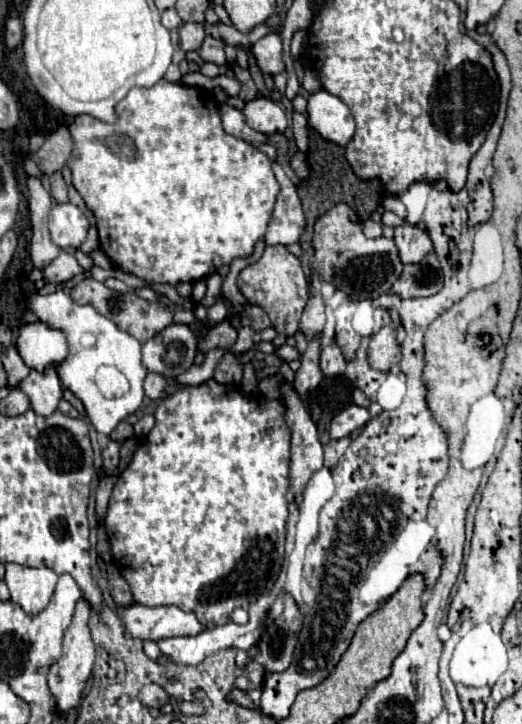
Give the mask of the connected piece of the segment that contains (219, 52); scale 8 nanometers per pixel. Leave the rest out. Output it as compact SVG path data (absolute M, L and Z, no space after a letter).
M206 36L204 42L202 42L202 48L198 50L200 58L204 62L212 62L212 64L226 64L226 52L224 52L224 42L222 40L216 40L212 36Z

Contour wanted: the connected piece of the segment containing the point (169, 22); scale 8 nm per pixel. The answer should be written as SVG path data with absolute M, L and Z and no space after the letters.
M168 8L168 10L162 12L162 24L164 24L168 30L174 30L174 28L180 28L182 20L180 20L180 16L176 14L174 8Z

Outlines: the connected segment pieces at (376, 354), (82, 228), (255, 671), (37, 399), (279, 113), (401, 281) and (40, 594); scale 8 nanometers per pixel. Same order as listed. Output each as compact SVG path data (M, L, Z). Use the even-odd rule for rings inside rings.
M386 324L378 334L372 336L368 346L368 360L372 368L390 370L400 362L400 342L392 324Z
M70 202L54 204L48 216L52 242L60 248L78 248L88 234L88 220L82 210Z
M250 660L246 664L246 670L236 678L236 686L244 692L252 690L252 688L260 688L264 682L264 674L266 674L266 668L260 666L260 662Z
M52 366L44 368L42 372L30 370L30 376L20 384L20 390L28 394L32 410L40 416L50 416L58 408L64 392L60 378Z
M258 98L258 100L246 102L244 116L246 116L246 122L250 128L254 128L256 132L268 134L268 136L276 134L276 132L284 132L288 126L284 110L268 98Z
M434 252L426 254L422 262L404 266L402 276L394 282L392 292L400 294L402 298L420 298L436 294L444 284L442 266Z
M6 564L6 578L10 600L16 602L28 616L40 614L54 594L58 576L50 568L28 568Z

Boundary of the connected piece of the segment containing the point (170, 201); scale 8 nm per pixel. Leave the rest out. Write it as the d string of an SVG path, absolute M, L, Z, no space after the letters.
M160 80L150 88L140 86L132 88L128 96L116 104L116 116L118 118L114 124L106 124L88 114L82 114L76 116L74 122L70 124L70 132L74 138L74 150L68 158L68 166L72 170L72 184L96 218L100 248L106 252L106 256L110 256L124 272L132 272L134 276L144 278L150 284L172 284L172 286L176 286L178 282L202 280L214 274L218 268L228 266L232 260L250 256L254 252L254 244L266 236L268 222L272 220L272 210L280 194L280 186L276 182L276 176L272 174L272 162L266 158L266 154L258 150L258 146L224 132L220 122L220 110L214 96L202 88Z

